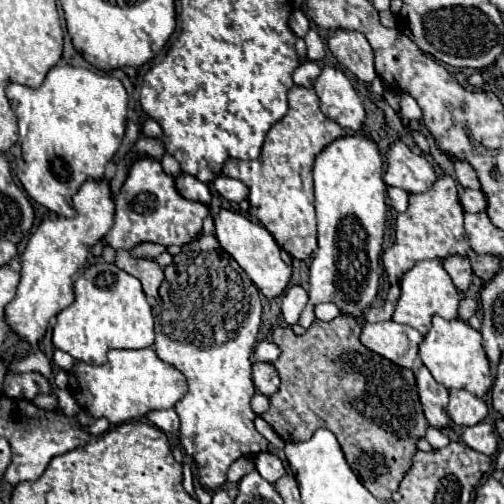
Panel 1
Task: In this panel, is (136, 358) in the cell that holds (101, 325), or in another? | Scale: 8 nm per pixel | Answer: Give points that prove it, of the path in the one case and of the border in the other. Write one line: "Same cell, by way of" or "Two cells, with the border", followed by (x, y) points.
Two cells, with the border (75, 360), (84, 361), (84, 363), (103, 365), (107, 361), (107, 354), (109, 350), (145, 349), (146, 347), (153, 346)

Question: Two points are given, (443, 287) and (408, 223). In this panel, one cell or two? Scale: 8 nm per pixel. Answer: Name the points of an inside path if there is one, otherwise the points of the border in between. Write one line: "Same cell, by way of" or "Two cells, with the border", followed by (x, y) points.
Two cells, with the border (399, 284), (399, 282), (402, 280), (402, 277), (404, 276), (404, 273), (406, 273), (406, 271), (409, 271), (418, 261), (433, 258), (443, 260)

